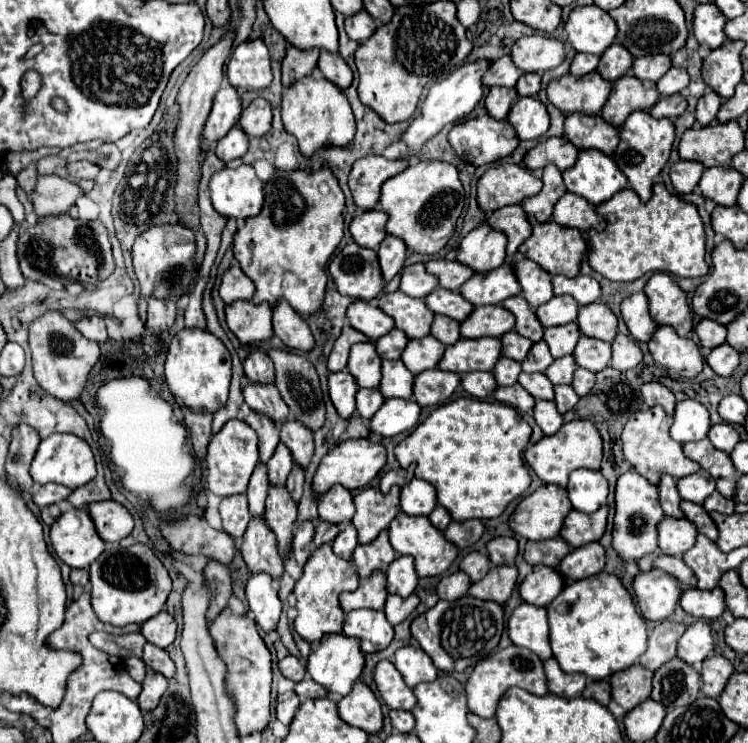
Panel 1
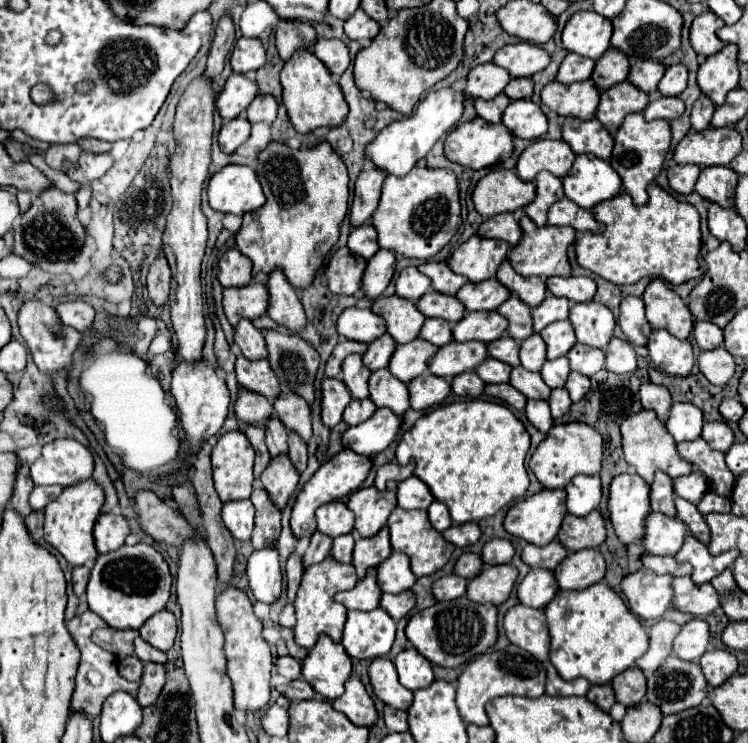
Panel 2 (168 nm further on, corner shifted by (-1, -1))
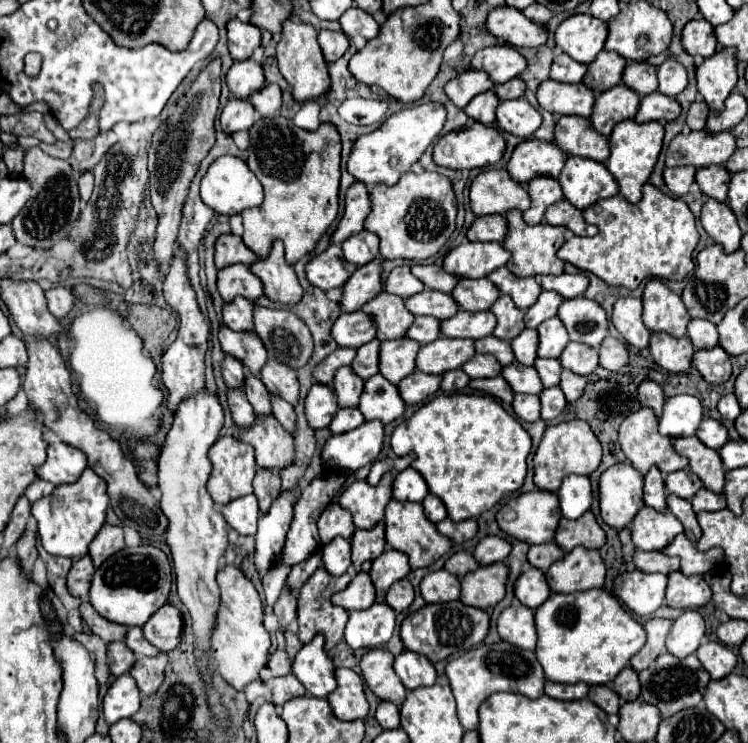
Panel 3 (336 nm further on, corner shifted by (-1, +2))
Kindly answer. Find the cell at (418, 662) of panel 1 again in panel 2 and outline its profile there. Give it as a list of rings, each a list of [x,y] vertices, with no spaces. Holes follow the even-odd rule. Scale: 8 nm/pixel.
[[[414,648],[400,652],[394,664],[396,664],[400,684],[412,692],[420,688],[428,688],[434,682],[432,664],[424,656],[420,656],[420,652],[416,652]]]

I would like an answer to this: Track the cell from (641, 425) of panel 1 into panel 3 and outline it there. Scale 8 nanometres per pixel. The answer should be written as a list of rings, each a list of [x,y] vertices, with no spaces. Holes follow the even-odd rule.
[[[642,407],[640,411],[628,415],[628,417],[622,421],[622,425],[620,425],[620,445],[622,445],[624,455],[630,459],[630,463],[632,463],[642,475],[648,473],[648,469],[650,469],[652,465],[656,465],[664,475],[688,467],[688,459],[676,453],[676,449],[674,449],[674,445],[672,445],[672,439],[658,433],[658,419],[656,419],[656,415],[652,413],[652,409],[648,409],[648,407]]]

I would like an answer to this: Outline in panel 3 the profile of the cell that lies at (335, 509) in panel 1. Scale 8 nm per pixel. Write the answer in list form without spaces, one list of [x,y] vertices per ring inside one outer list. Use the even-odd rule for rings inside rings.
[[[336,501],[330,503],[318,519],[318,535],[322,545],[330,543],[334,537],[350,539],[354,529],[356,527],[352,523],[352,515],[346,509],[342,509]]]

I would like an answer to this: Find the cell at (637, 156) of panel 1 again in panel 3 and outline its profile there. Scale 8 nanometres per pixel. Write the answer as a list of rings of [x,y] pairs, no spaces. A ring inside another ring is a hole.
[[[634,119],[620,121],[610,135],[610,159],[606,161],[608,171],[616,177],[620,185],[620,193],[626,201],[638,203],[642,197],[642,185],[650,179],[650,173],[658,161],[664,139],[664,125],[658,121],[636,123]]]

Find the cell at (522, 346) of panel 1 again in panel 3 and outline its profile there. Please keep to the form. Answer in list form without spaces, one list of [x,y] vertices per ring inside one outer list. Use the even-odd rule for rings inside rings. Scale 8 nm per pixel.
[[[494,335],[478,339],[476,341],[476,353],[490,353],[490,355],[494,355],[500,361],[500,365],[504,365],[504,367],[512,365],[512,361],[516,361],[510,343],[504,341],[504,339],[498,339]]]

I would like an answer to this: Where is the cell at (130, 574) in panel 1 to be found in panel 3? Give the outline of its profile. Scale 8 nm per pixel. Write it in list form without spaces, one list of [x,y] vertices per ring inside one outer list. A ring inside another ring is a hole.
[[[138,545],[130,549],[126,547],[108,557],[96,569],[90,587],[90,603],[108,621],[116,621],[128,627],[142,627],[150,619],[150,615],[166,603],[170,583],[170,563],[162,549],[154,545]]]

